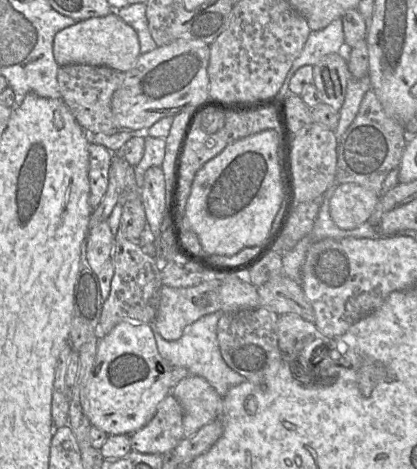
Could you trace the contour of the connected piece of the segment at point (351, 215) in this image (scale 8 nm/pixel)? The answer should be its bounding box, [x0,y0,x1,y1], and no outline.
[330,183,381,230]

